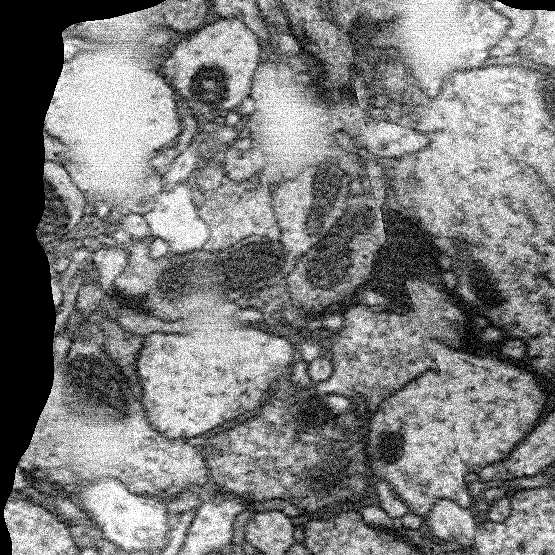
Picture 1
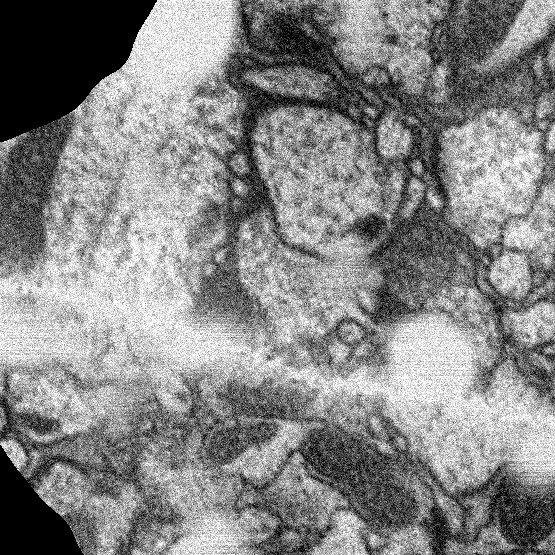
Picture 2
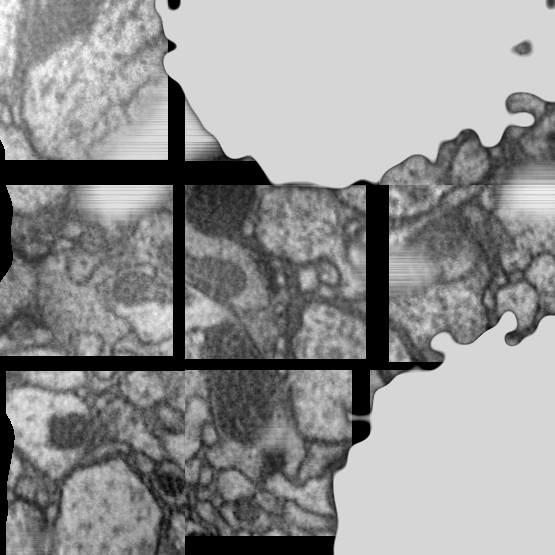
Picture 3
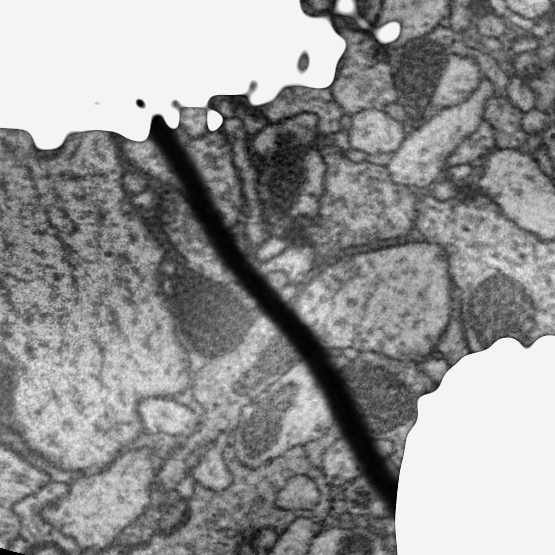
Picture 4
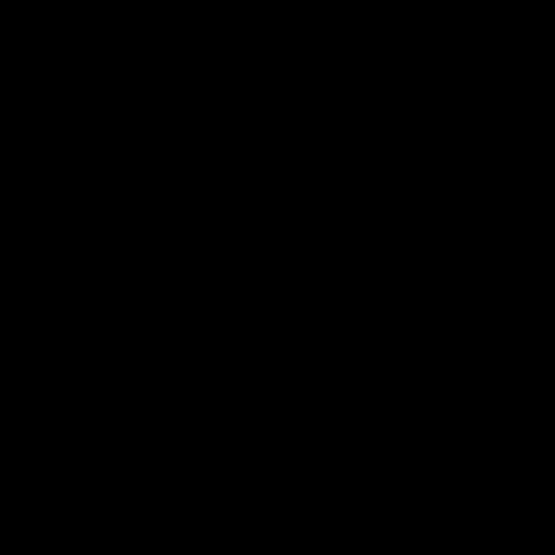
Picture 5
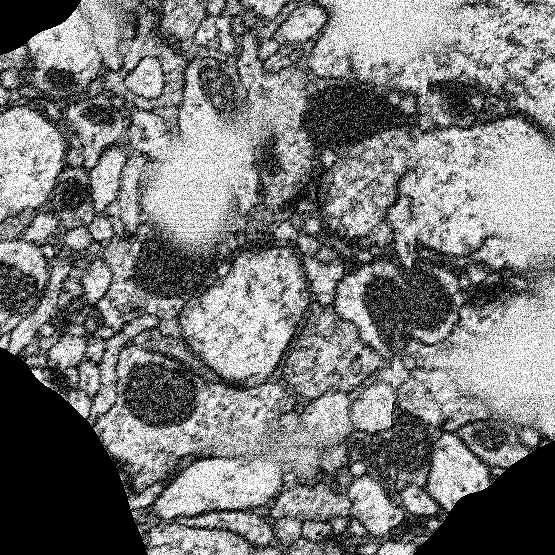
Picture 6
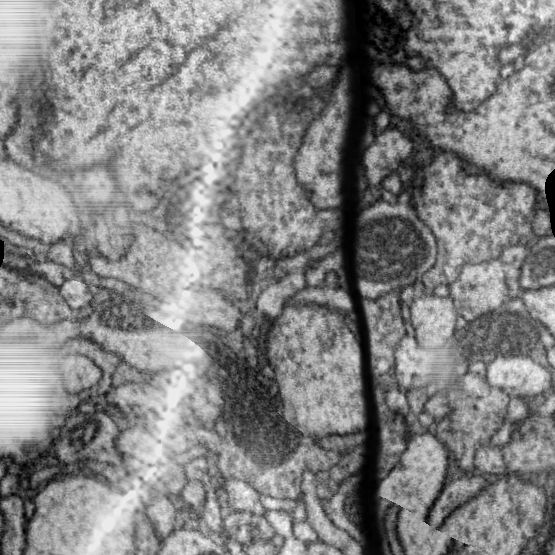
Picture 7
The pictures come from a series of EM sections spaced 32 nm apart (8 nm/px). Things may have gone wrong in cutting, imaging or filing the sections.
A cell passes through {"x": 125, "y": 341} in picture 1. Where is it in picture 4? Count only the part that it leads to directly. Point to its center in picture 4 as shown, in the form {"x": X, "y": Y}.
{"x": 452, "y": 344}

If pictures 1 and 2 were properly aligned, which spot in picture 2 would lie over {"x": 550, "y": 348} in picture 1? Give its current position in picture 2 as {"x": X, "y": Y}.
{"x": 216, "y": 134}

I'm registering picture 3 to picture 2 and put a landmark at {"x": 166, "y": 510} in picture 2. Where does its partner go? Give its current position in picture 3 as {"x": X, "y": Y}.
{"x": 50, "y": 315}

